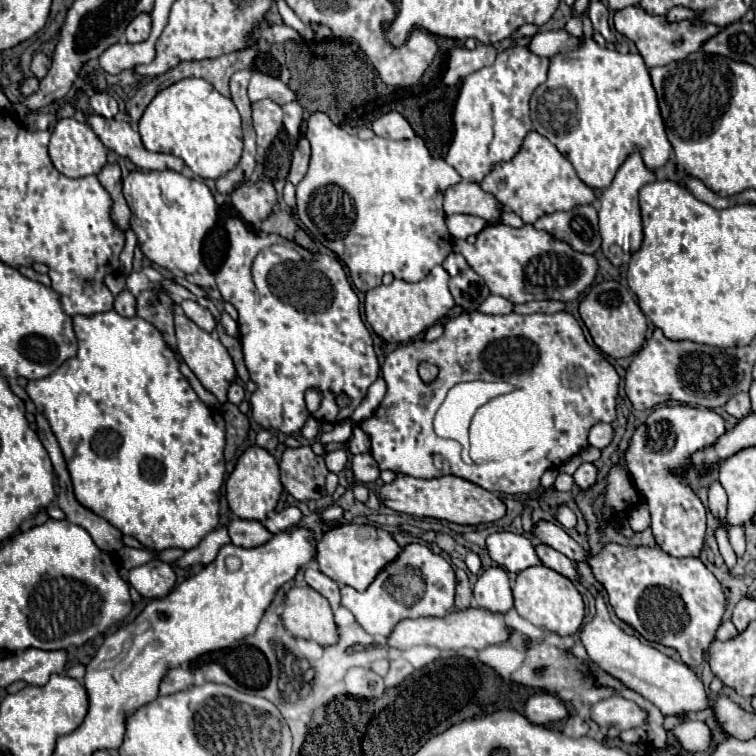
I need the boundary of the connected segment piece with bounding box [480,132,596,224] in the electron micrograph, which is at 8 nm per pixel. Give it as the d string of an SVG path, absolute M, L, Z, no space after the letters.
M530 132L522 142L520 152L510 162L496 164L480 184L486 192L494 194L502 206L516 212L526 224L534 224L540 216L572 210L596 200L592 188L576 176L568 158L564 158L558 148L538 132Z

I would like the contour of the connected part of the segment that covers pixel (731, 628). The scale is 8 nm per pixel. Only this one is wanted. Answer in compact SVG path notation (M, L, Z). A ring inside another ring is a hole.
M726 620L722 622L718 632L716 633L716 638L720 641L726 641L738 635L738 631L731 620Z

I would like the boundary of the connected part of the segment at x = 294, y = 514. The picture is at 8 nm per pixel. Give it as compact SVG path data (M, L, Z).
M286 508L286 510L282 510L282 512L272 514L272 516L264 522L264 526L266 526L268 532L278 534L278 532L288 530L290 526L298 524L300 520L302 520L302 512L300 512L298 508Z

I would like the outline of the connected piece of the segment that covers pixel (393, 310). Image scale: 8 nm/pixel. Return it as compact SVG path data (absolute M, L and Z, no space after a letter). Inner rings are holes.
M434 266L432 272L418 284L394 280L388 286L378 286L368 290L364 300L364 312L366 312L368 324L386 342L406 344L410 340L416 340L454 308L454 300L448 290L448 280L450 280L448 272L442 266Z

